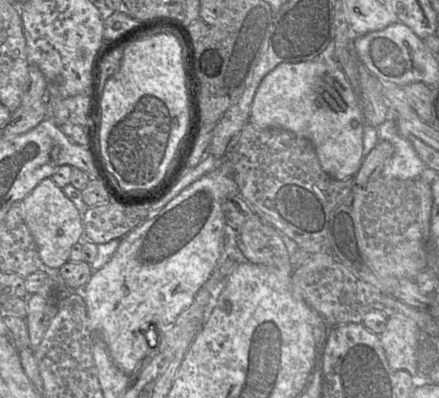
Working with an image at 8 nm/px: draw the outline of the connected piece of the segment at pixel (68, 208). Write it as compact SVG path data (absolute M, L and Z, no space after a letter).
M51 178L43 179L22 200L22 216L37 245L41 260L50 271L58 271L70 261L72 246L84 240L82 215Z

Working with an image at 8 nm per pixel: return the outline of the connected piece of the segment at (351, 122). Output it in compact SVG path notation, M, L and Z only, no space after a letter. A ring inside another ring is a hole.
M336 61L281 63L261 81L249 122L259 128L278 128L309 141L322 170L342 181L353 178L363 160L364 117L360 101Z

